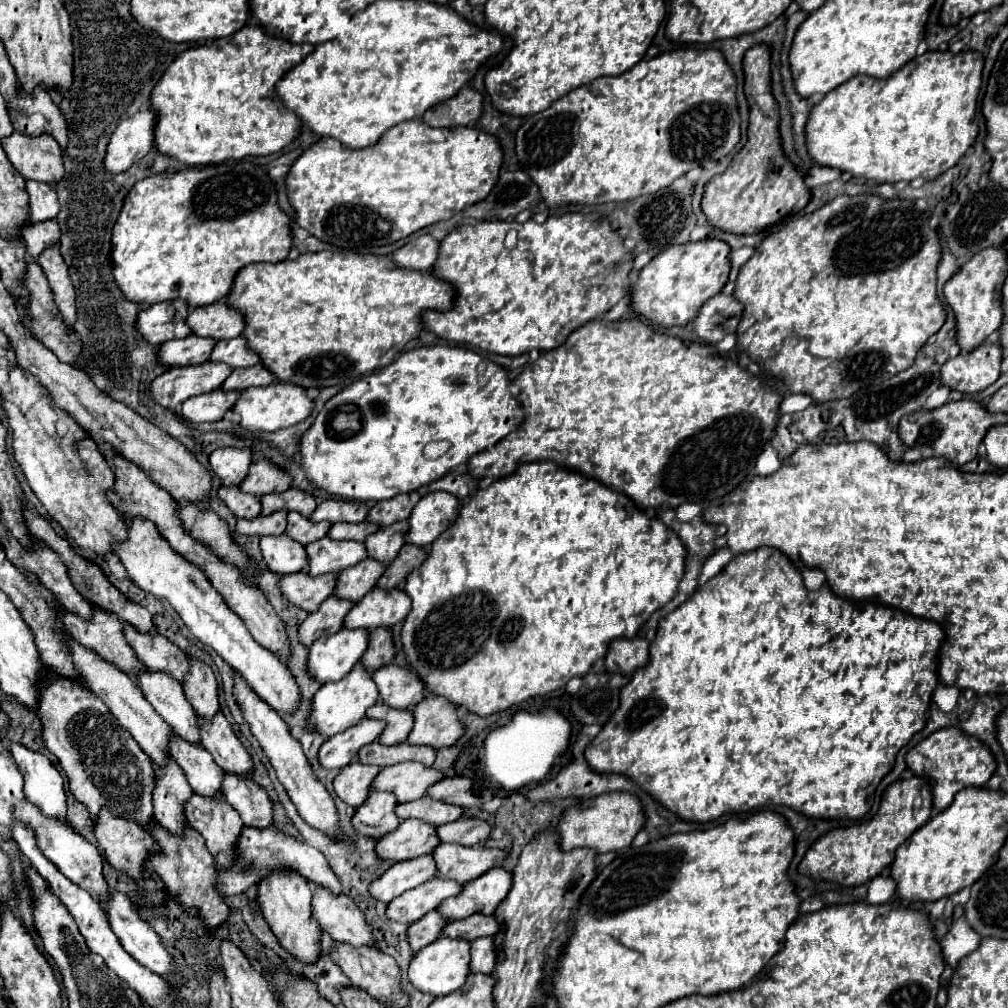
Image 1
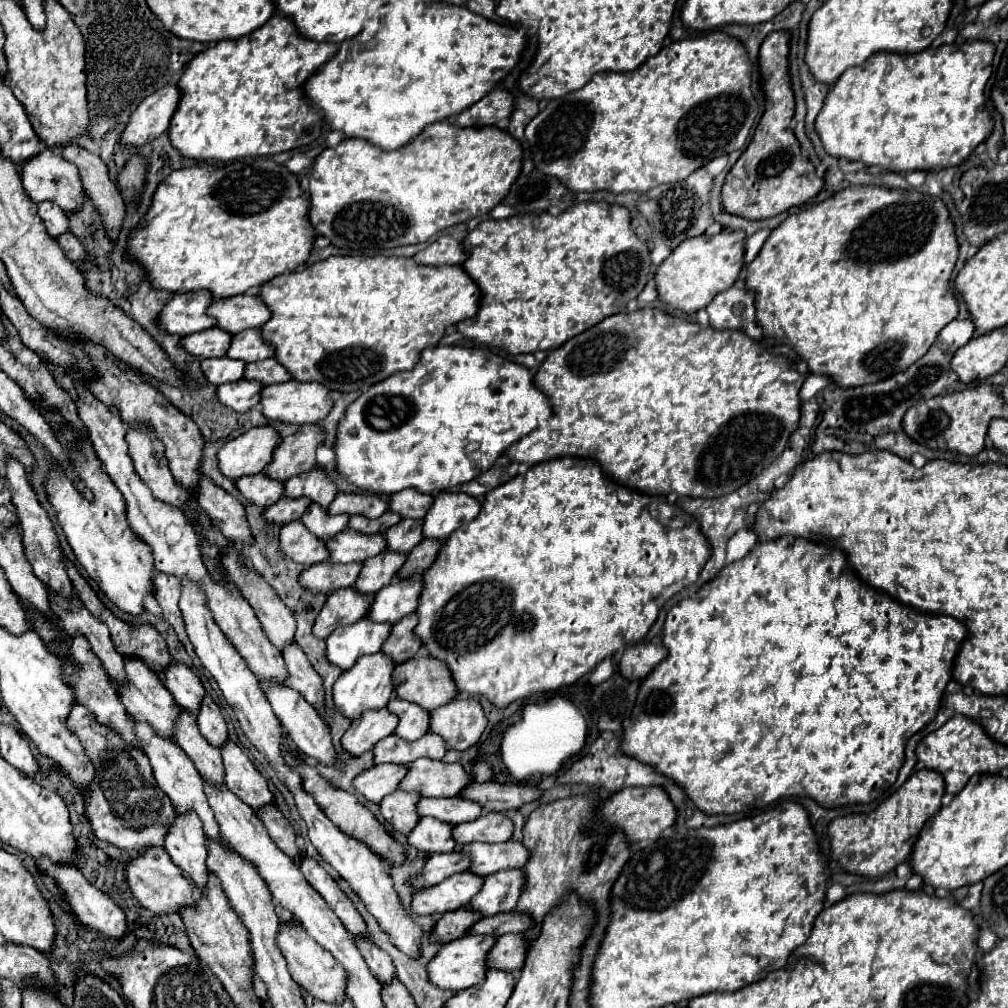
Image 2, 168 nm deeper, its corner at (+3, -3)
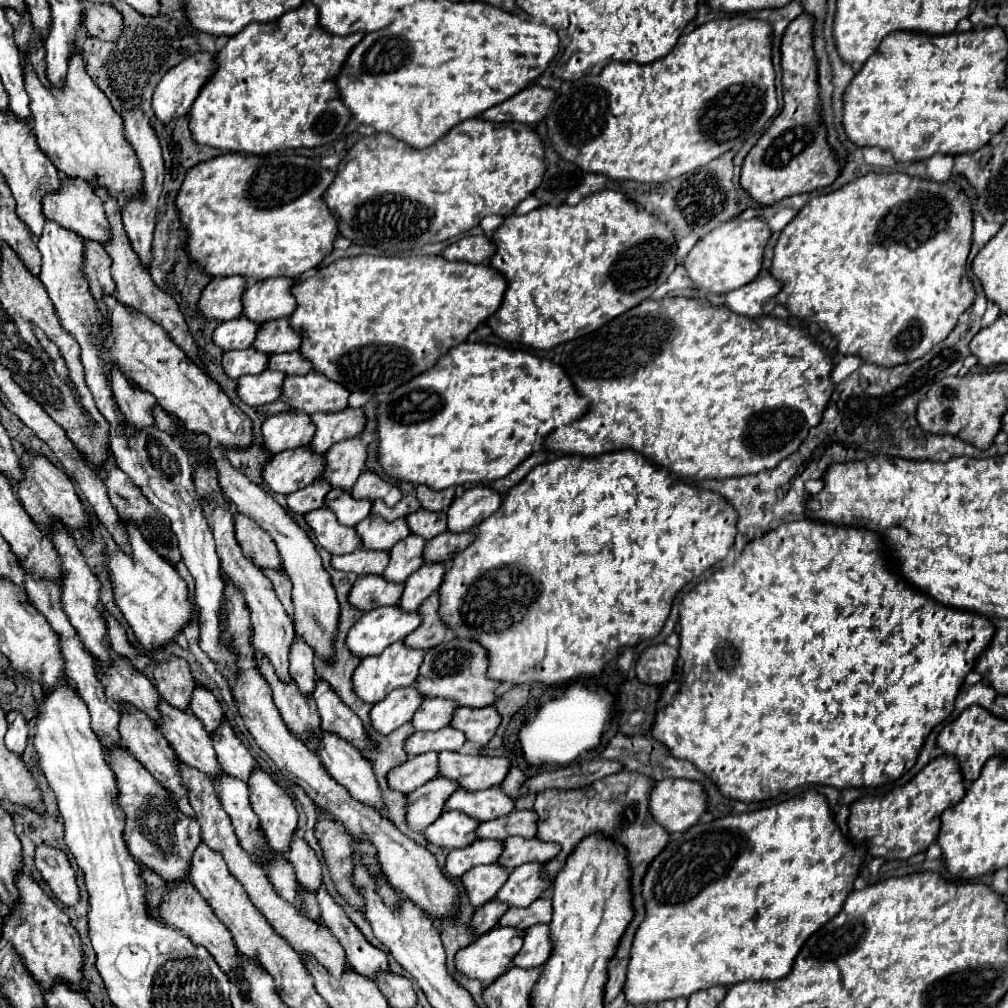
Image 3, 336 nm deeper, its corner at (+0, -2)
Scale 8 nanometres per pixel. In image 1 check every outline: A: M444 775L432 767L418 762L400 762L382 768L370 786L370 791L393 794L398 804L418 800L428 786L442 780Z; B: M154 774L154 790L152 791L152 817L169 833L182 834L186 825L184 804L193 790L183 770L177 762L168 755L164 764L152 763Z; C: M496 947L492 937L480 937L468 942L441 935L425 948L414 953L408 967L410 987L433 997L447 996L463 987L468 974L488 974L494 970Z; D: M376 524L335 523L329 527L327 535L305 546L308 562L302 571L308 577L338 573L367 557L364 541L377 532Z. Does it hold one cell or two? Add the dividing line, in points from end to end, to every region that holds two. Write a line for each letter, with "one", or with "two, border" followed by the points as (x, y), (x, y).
A: one
B: one
C: two, border (470, 943), (467, 967), (470, 972)
D: two, border (326, 536), (337, 540), (351, 539), (363, 543)

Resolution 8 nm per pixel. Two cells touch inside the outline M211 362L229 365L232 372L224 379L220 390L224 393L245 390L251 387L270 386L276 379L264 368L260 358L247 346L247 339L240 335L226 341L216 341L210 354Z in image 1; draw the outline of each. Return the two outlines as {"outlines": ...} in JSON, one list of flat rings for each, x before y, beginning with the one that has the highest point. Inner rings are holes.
{"outlines":[[[242,335,226,341,216,341,209,360,229,365,231,369,249,368,260,363,260,358,248,348,247,339]],[[257,363,249,368,232,369,220,386,220,390,224,390,224,393,230,393,230,391,238,393,251,387,270,386,274,381,276,379,272,377,271,371,265,369,261,363]]]}

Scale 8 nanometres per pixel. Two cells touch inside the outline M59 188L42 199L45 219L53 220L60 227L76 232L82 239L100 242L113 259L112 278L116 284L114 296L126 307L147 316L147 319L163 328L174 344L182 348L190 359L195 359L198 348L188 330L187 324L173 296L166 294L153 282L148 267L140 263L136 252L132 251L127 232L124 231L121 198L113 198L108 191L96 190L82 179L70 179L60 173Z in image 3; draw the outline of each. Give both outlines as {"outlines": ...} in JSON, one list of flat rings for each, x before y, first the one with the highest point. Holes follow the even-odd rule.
{"outlines":[[[60,173,59,181,58,191,42,199,45,219,53,220,60,227,76,232,76,235,82,239,95,240,105,245,110,239,110,228,99,190,82,179,70,179,63,173]],[[99,190,99,195,103,200,105,215,110,228,110,239,103,245,103,248,106,248,107,253,113,259,112,278,116,284,115,298,122,304,125,304,126,307,132,308,134,311,139,311,139,313,147,316,147,319,158,324,174,344,183,349,188,358,195,359,198,354,198,348,179,310,177,301,173,299,173,296,166,294,166,292,158,288,149,275,148,267,144,267,144,264,140,263,136,252,132,251,127,232,124,231,121,198,113,198,108,191,104,190]]]}

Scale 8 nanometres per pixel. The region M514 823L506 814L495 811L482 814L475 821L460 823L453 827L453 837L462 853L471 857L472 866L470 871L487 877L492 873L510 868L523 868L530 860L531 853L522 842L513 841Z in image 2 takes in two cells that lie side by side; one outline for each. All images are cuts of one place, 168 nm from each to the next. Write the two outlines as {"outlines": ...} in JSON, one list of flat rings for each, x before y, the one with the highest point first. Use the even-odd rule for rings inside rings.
{"outlines":[[[495,811,482,814,475,821,460,823,453,827,453,837,457,846,474,842,502,843,511,840,514,823,506,814]],[[513,840,502,843,474,842,459,849,471,857,469,870,485,878,504,869,523,868,531,856,522,842]]]}

